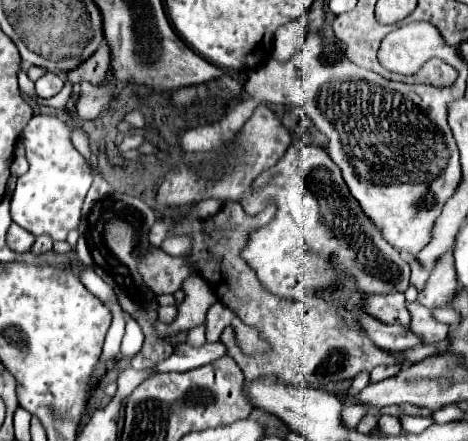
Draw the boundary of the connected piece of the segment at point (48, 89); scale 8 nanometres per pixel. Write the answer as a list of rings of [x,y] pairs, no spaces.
[[[47,73],[47,75],[43,75],[35,83],[37,95],[43,97],[43,99],[49,99],[49,97],[57,95],[61,91],[61,87],[63,87],[63,77],[61,75],[55,75],[55,73]]]

